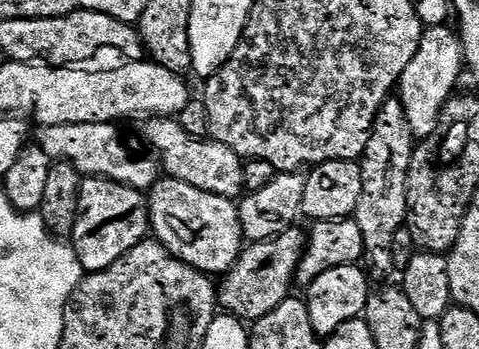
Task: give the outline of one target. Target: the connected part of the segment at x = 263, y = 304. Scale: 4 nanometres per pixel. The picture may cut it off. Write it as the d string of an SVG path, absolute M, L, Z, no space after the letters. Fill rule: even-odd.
M295 227L272 239L251 241L238 256L238 262L219 282L217 295L219 306L231 316L253 323L274 311L280 303L292 295L296 283L300 259L306 250L306 233Z

